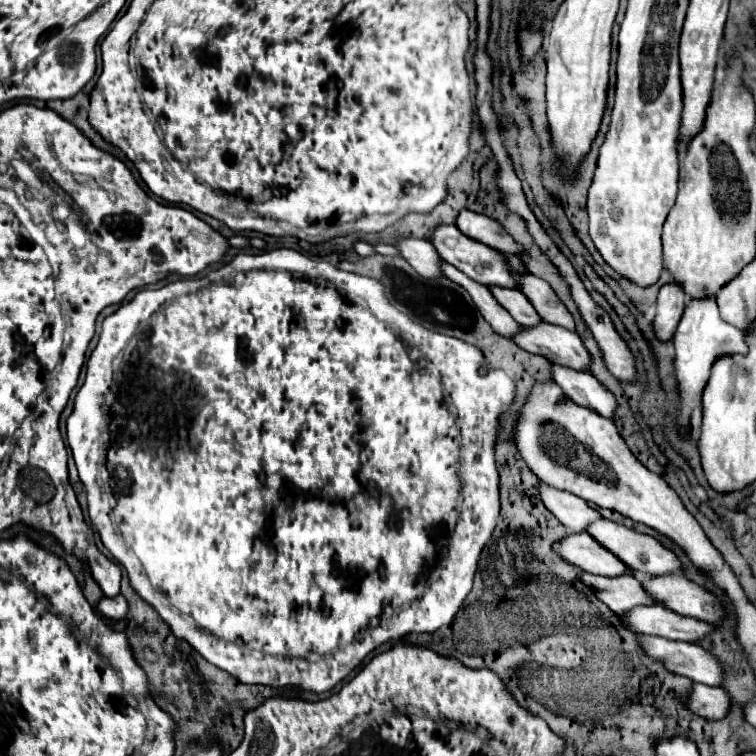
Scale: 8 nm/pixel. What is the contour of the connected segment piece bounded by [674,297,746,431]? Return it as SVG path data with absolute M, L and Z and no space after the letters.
M696 297L690 299L684 315L676 327L674 333L674 347L676 347L676 355L674 355L674 367L676 367L676 379L678 379L678 387L682 393L682 411L680 411L680 425L688 427L688 423L692 423L692 427L698 431L700 429L700 393L704 389L704 383L708 381L710 375L710 367L714 363L714 359L718 355L724 353L744 353L744 335L740 329L724 323L718 315L718 305L716 299L712 297Z

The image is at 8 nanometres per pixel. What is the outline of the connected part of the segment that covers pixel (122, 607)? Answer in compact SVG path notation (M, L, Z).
M118 595L118 597L104 597L100 603L98 603L98 611L104 615L104 617L108 617L108 619L112 619L112 621L120 621L120 619L124 619L124 615L128 613L128 603L126 603L126 599L122 597L122 595Z

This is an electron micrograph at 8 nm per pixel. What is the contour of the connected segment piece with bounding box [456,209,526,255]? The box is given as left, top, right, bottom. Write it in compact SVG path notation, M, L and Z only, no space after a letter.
M460 211L456 219L456 227L470 239L476 239L484 245L490 245L502 253L516 253L516 255L526 255L524 247L512 239L512 235L492 217L474 213L474 211Z

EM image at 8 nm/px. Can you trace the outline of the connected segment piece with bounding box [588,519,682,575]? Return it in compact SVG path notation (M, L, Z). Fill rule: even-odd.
M600 519L596 523L592 523L588 527L588 533L598 539L608 551L612 551L618 559L622 559L632 571L640 571L640 573L648 573L648 575L674 575L674 573L682 573L682 565L680 565L680 557L664 547L658 539L644 535L644 533L636 533L624 525L618 525L614 521L608 519Z

